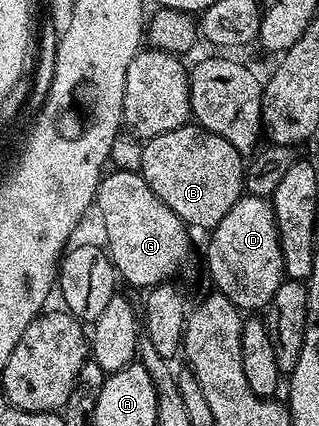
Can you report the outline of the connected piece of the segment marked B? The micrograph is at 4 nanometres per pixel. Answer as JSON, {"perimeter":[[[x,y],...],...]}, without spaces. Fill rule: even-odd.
{"perimeter":[[[185,124],[149,139],[142,147],[140,173],[148,188],[176,212],[187,227],[199,226],[203,232],[214,229],[228,208],[244,194],[244,156],[224,136],[208,132],[197,124]]]}

